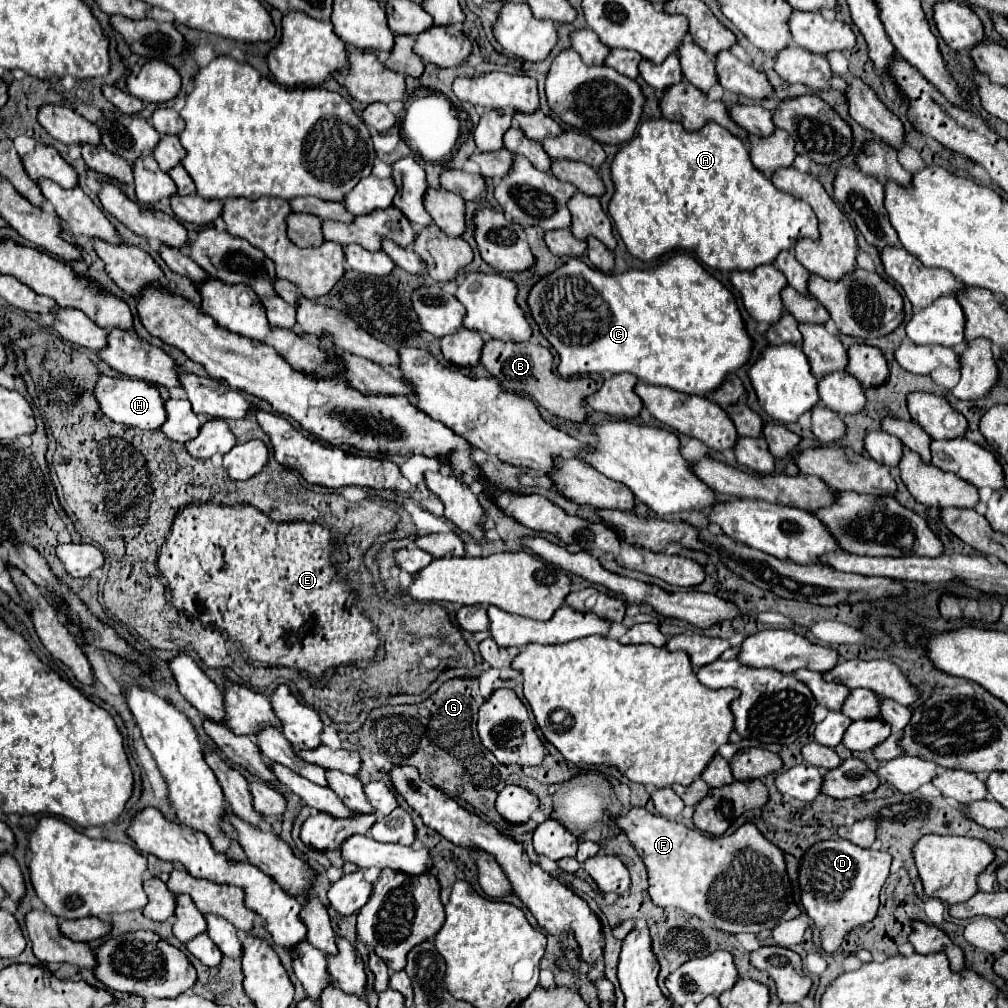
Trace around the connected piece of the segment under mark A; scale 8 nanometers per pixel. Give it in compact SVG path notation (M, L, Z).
M663 117L643 121L633 139L615 153L611 179L615 193L609 201L609 215L627 251L643 261L653 261L673 251L687 251L711 269L753 271L759 265L773 263L779 251L791 249L799 237L819 237L813 209L805 201L799 201L799 197L777 191L753 167L745 143L715 121L705 123L699 131L685 131L681 123Z

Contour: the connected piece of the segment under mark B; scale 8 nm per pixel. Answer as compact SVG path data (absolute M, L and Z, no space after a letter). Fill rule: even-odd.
M487 339L481 349L483 367L499 381L505 391L515 391L519 395L529 395L537 405L545 407L549 413L569 419L569 421L585 421L587 411L581 407L587 395L597 391L597 383L591 377L579 379L563 379L553 373L553 357L549 349L541 347L533 339L527 343L511 343L499 339Z

